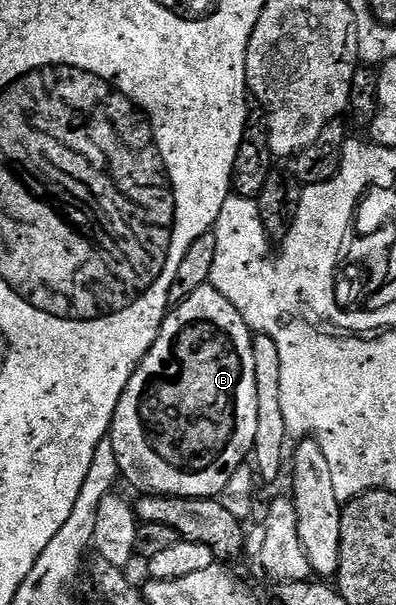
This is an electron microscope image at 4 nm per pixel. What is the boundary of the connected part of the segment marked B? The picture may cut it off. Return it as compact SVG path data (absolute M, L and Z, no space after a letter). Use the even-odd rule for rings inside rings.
M208 283L202 285L189 299L174 306L163 319L157 339L153 347L143 356L143 362L135 368L135 373L129 379L121 399L117 403L117 411L111 420L109 440L113 443L113 455L117 455L119 472L124 482L128 481L143 495L158 495L160 497L210 497L218 498L225 491L225 483L233 479L233 475L252 456L257 435L257 375L253 375L253 343L251 328L237 311L233 301L218 287Z

